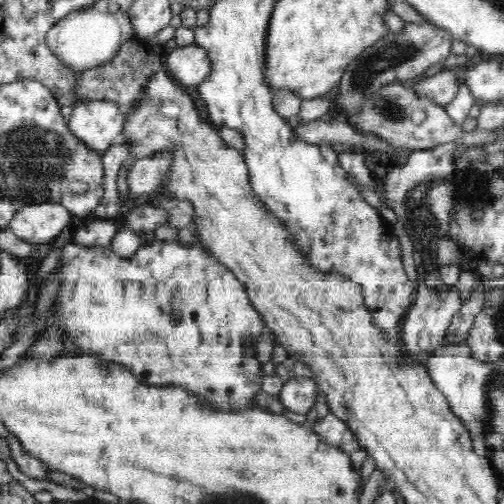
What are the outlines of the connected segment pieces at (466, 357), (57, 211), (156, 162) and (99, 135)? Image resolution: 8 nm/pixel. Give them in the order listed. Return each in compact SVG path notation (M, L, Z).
M442 343L427 358L424 363L428 374L440 393L448 400L453 415L458 416L466 430L483 439L491 432L487 411L487 382L488 377L494 372L494 363L480 363L472 355L467 343Z
M56 202L25 204L20 210L16 211L8 228L14 232L18 238L30 244L48 243L49 241L57 241L60 234L64 234L64 230L67 230L70 226L71 217L67 207Z
M156 154L152 158L134 161L128 168L127 185L132 199L152 197L156 186L171 163L171 154Z
M77 101L68 128L88 148L104 153L115 143L125 126L125 112L112 101Z

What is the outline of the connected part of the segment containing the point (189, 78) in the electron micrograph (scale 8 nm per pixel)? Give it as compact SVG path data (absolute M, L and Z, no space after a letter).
M196 44L176 46L167 61L166 70L184 87L198 86L210 73L209 54Z

